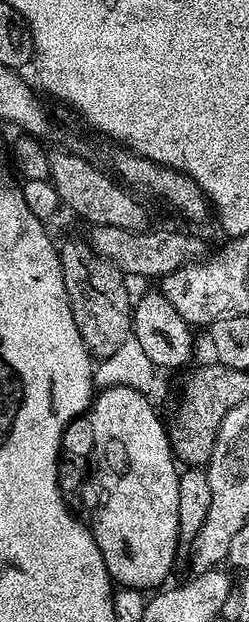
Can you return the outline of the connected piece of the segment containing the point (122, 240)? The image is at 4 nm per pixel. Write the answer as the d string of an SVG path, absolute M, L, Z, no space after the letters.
M92 226L90 230L92 249L114 263L125 275L137 274L140 278L153 280L159 280L164 275L205 257L204 242L198 235L183 234L180 230L152 229L127 230L113 226Z

